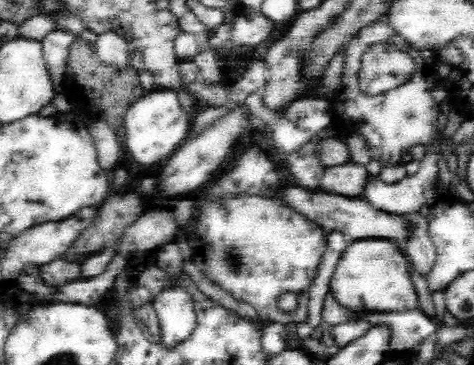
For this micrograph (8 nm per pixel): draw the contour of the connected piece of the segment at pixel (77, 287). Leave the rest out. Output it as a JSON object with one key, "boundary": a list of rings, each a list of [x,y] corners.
{"boundary":[[[116,256],[107,269],[98,276],[83,277],[70,284],[58,287],[59,296],[55,302],[80,303],[96,306],[114,284],[115,276],[127,270],[129,261]]]}

